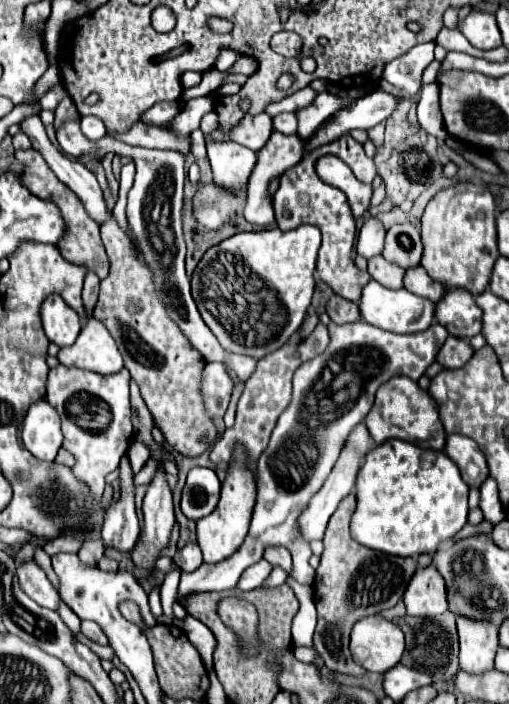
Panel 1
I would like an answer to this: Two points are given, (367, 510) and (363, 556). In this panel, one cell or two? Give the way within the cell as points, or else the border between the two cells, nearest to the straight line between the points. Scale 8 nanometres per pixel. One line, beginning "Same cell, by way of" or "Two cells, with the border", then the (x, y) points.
Two cells, with the border (354, 492), (357, 499), (357, 507), (350, 521), (352, 539), (356, 543), (360, 543), (360, 545), (374, 551), (381, 551), (398, 557), (417, 558)

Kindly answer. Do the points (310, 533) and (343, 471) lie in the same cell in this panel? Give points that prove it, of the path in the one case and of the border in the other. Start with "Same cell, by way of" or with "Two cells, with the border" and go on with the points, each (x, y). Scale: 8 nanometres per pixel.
Same cell, by way of (323, 513)

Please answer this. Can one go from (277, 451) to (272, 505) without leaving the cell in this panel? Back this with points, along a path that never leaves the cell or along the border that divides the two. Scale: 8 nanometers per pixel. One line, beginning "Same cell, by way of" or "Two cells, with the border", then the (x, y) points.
Same cell, by way of (281, 480)

